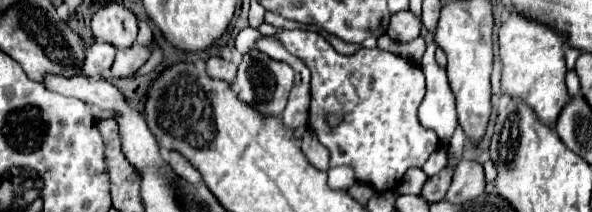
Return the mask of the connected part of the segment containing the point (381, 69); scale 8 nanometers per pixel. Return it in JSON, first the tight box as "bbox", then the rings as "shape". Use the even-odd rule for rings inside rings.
{"bbox":[274,30,438,192],"shape":[[[280,30],[274,34],[290,54],[302,58],[312,72],[310,84],[310,112],[308,112],[308,128],[316,132],[320,144],[324,144],[330,152],[330,168],[336,166],[350,166],[358,182],[370,184],[376,192],[394,190],[408,168],[422,168],[428,156],[438,150],[438,138],[432,130],[424,130],[418,122],[418,106],[424,98],[424,74],[420,66],[408,62],[400,56],[394,56],[384,50],[366,50],[360,48],[352,56],[338,54],[318,32],[312,30]],[[330,112],[342,114],[342,124],[338,128],[326,128],[326,116]]]}

